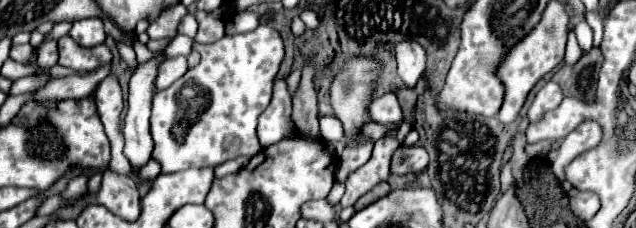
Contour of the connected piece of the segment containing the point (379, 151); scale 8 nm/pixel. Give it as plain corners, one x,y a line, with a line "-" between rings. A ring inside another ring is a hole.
384,136
374,144
372,158
346,180
346,192
340,200
340,208
352,206
362,194
372,190
380,180
388,180
390,176
390,160
398,148
398,140
392,136

